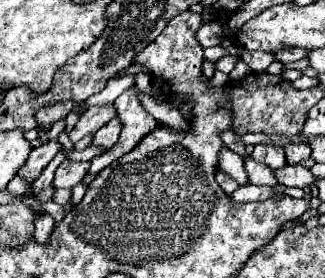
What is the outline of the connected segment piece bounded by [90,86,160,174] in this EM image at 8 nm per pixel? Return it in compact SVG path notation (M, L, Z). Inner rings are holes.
M136 86L128 88L126 94L122 94L116 100L116 112L118 112L118 118L124 124L120 140L108 152L104 152L102 156L92 158L90 174L98 174L102 168L110 166L114 160L128 154L132 150L132 146L136 146L144 138L144 134L150 134L154 130L154 126L160 126L160 122L154 120L144 110L144 106L140 104L140 90ZM124 96L126 96L126 100L122 102Z

